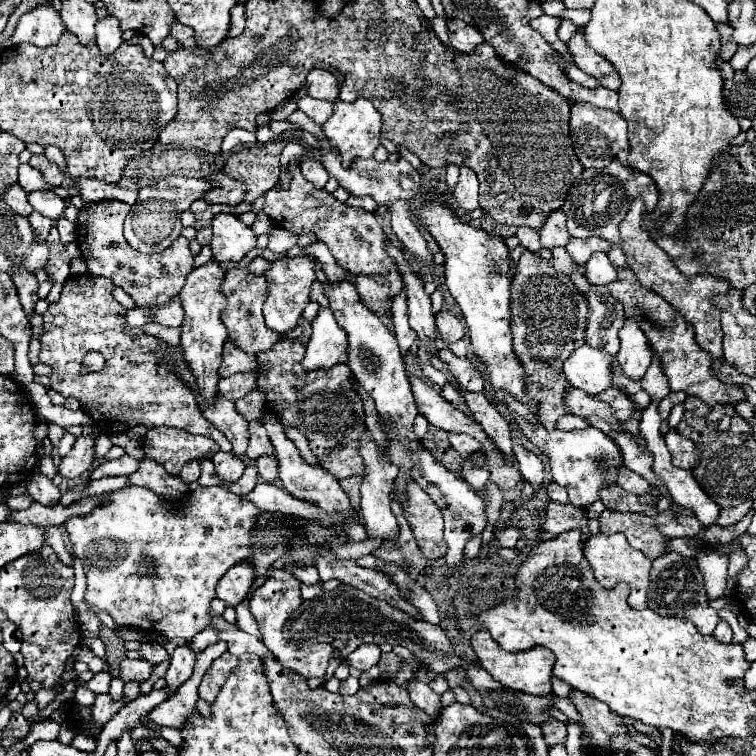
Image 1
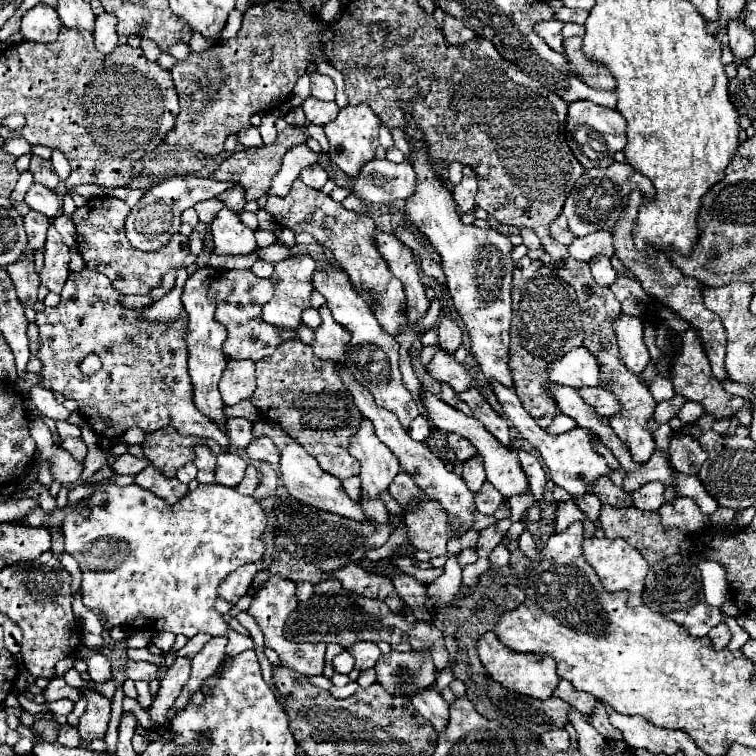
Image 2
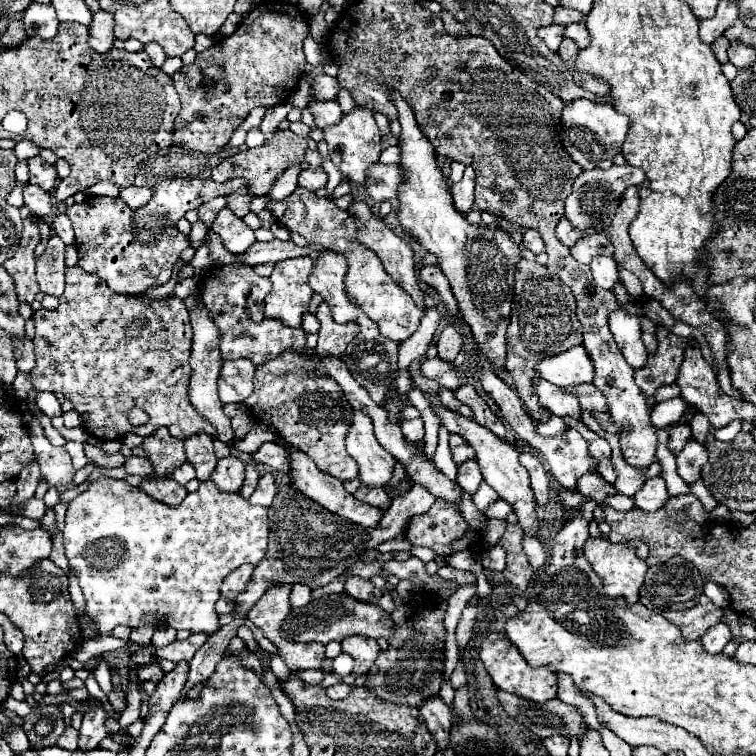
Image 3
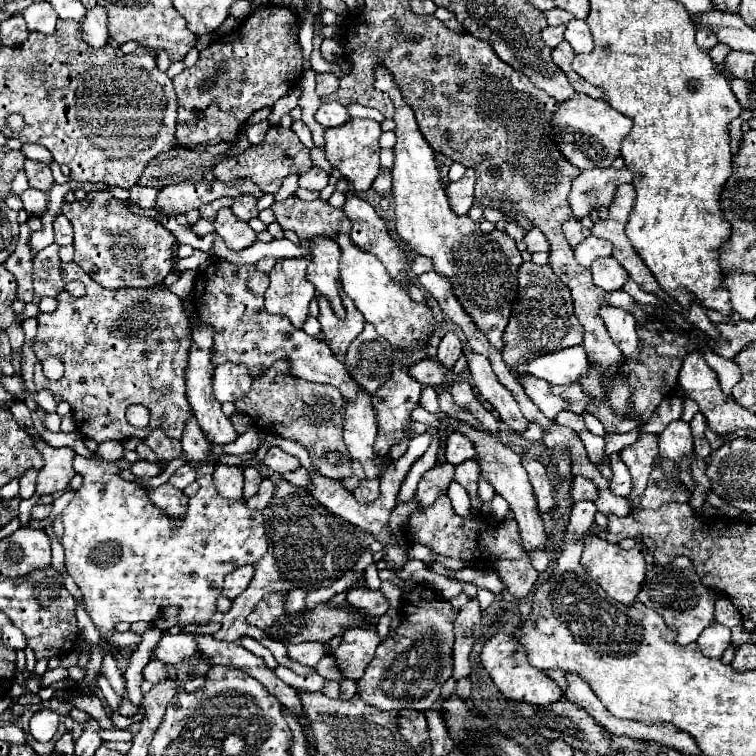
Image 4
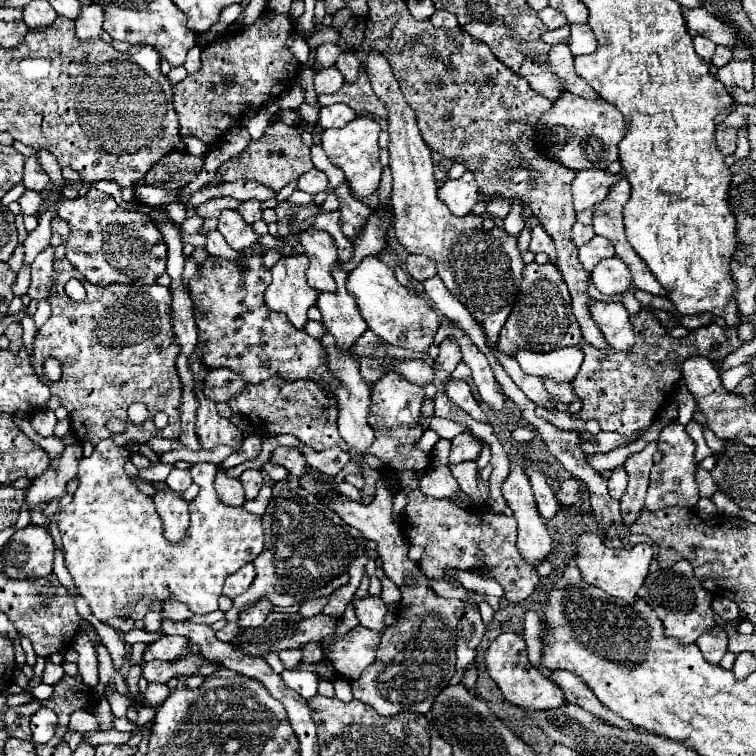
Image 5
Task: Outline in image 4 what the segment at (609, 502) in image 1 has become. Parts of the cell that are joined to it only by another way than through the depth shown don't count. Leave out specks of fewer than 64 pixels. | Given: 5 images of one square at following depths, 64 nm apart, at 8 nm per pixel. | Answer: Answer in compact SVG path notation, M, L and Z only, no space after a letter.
M576 476L576 482L572 480L572 500L574 502L580 502L580 500L598 500L598 496L600 496L600 492L598 492L598 486L592 482L592 480L588 480L588 478L584 478L584 476Z

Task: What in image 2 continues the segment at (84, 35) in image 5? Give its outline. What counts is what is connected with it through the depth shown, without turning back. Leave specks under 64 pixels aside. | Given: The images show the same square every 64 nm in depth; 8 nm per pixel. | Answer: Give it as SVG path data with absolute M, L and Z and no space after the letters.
M100 14L96 16L96 28L94 28L94 44L96 50L102 54L110 54L118 46L118 34L116 34L116 16L114 14Z

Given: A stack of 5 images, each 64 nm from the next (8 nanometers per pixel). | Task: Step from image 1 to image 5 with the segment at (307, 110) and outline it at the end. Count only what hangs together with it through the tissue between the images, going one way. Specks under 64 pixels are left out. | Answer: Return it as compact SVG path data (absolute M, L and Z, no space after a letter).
M332 104L332 106L320 108L318 122L320 122L322 128L342 128L354 118L356 118L356 112L350 106L346 106L346 104Z

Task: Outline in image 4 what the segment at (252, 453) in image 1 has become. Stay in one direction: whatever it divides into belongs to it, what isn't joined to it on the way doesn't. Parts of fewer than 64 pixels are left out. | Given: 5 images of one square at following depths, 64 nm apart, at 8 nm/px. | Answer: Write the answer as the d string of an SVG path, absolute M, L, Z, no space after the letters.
M278 446L268 448L268 452L266 452L266 456L264 456L264 464L266 464L270 470L278 472L278 474L288 472L288 470L298 470L298 466L300 466L296 456L286 454L286 452L284 452L282 448L278 448Z

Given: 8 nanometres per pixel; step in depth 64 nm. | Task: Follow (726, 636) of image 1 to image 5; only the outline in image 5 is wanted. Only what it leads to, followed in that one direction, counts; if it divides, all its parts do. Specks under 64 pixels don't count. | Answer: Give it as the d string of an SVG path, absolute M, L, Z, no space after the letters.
M714 626L710 632L704 632L696 644L710 664L718 664L728 650L728 632L722 626Z

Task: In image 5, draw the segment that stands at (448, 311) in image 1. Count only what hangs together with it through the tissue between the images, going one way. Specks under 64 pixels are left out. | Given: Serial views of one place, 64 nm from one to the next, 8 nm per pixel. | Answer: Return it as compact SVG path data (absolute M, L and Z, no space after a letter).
M446 338L442 344L440 344L440 354L436 358L436 362L448 372L452 374L452 370L458 366L460 362L460 346L454 338Z

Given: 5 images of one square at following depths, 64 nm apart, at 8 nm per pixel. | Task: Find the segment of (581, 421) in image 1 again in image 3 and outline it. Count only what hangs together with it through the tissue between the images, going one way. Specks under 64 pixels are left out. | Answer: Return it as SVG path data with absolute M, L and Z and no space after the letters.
M552 416L546 424L538 424L538 434L556 436L556 434L564 434L566 428L568 428L568 424L560 416Z

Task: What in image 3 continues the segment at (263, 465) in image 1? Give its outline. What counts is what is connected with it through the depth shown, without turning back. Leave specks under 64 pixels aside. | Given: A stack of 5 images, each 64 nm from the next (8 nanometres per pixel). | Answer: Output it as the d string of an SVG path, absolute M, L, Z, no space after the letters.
M264 472L262 478L260 478L260 482L258 482L258 488L250 496L250 502L268 508L272 504L272 500L274 500L276 490L278 488L276 488L276 482L274 482L274 474L272 472Z

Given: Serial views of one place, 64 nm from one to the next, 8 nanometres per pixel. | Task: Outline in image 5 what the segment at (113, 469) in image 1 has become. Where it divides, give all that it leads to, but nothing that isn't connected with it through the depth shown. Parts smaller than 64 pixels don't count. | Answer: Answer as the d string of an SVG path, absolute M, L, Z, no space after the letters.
M154 464L154 466L148 466L148 468L138 470L138 474L140 474L142 480L148 480L148 482L162 482L162 480L166 480L166 476L170 474L170 470L172 470L170 464Z

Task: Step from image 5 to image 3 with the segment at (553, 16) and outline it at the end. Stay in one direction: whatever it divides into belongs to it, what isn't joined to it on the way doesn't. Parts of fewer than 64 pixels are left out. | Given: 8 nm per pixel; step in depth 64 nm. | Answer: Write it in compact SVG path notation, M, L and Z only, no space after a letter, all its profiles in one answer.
M558 6L554 12L554 22L556 24L572 24L572 22L582 22L586 16L576 12L576 10L568 10L564 6Z

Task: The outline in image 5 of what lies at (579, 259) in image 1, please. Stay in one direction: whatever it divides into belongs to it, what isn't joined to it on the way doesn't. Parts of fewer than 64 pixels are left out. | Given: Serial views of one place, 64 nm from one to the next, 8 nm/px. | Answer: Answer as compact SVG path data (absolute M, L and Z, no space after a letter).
M594 236L582 248L578 248L578 258L586 270L592 270L600 260L614 256L614 246L602 236Z

